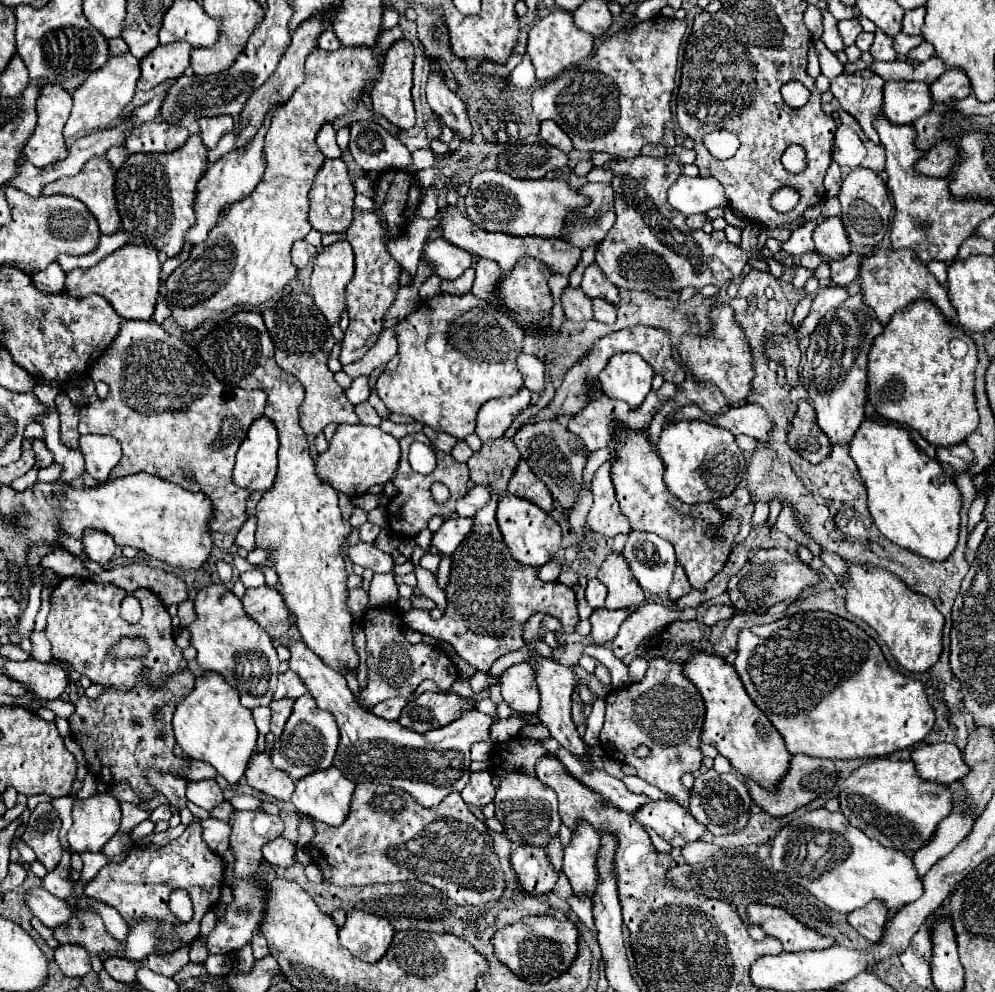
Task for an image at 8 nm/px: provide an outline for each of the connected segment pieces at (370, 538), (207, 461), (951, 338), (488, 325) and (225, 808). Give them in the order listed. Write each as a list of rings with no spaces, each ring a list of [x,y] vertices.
[[[366,521],[360,528],[359,528],[359,536],[360,539],[367,543],[372,543],[376,540],[380,532],[380,527]]]
[[[122,321],[122,329],[104,351],[104,357],[96,361],[90,373],[92,379],[104,381],[110,385],[110,395],[104,401],[92,399],[80,411],[80,435],[98,433],[112,435],[122,445],[122,459],[118,467],[112,469],[112,477],[132,475],[138,471],[152,473],[166,481],[172,481],[184,489],[204,493],[214,505],[214,519],[208,523],[212,531],[236,535],[246,515],[246,503],[250,491],[232,483],[232,467],[238,445],[244,441],[248,427],[262,417],[266,395],[264,391],[246,391],[242,387],[232,387],[216,379],[208,365],[200,359],[196,347],[190,347],[186,341],[176,339],[166,333],[154,321]]]
[[[916,299],[908,307],[896,311],[884,331],[874,339],[868,355],[868,401],[880,417],[916,429],[932,445],[956,445],[962,443],[978,425],[974,399],[976,365],[978,349],[972,337],[948,321],[932,301]]]
[[[440,293],[420,303],[416,311],[396,325],[396,333],[400,363],[394,371],[386,371],[382,377],[378,377],[376,393],[390,413],[408,415],[414,421],[432,427],[434,431],[444,431],[460,441],[466,439],[470,433],[474,433],[476,413],[482,403],[504,395],[514,395],[524,385],[522,373],[516,367],[516,359],[524,349],[524,329],[496,305],[474,297],[472,293],[460,297]]]
[[[224,801],[224,803],[220,803],[216,809],[212,809],[212,811],[210,811],[210,817],[230,823],[230,817],[232,817],[232,813],[234,813],[234,807],[232,807],[228,801]]]

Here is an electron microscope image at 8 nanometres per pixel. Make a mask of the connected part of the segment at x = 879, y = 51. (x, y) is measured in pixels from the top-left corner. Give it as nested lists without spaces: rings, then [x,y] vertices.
[[[876,29],[876,39],[872,43],[872,57],[876,61],[894,61],[896,59],[896,51],[892,49],[892,37],[888,33],[882,33],[882,29]]]

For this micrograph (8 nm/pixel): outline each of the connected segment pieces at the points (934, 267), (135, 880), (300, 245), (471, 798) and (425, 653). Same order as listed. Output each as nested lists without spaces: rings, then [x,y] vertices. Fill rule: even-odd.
[[[933,260],[927,264],[928,269],[932,271],[932,274],[940,284],[947,282],[947,267],[945,262]]]
[[[192,823],[178,839],[164,847],[158,849],[142,845],[130,847],[128,857],[122,863],[108,863],[106,867],[100,869],[100,873],[86,883],[84,893],[92,899],[100,899],[118,909],[118,913],[130,927],[146,917],[160,919],[166,925],[166,929],[176,927],[176,935],[172,935],[172,941],[186,943],[198,937],[200,919],[210,907],[216,905],[220,897],[222,879],[224,879],[222,857],[210,851],[210,847],[202,839],[202,827],[198,823]],[[176,889],[184,889],[192,899],[194,917],[188,923],[180,923],[168,909],[168,895]]]
[[[300,239],[292,245],[292,265],[300,271],[316,257],[316,247],[310,245],[306,239]]]
[[[480,771],[480,773],[470,773],[470,781],[468,781],[468,785],[464,787],[464,791],[460,795],[468,805],[484,807],[484,805],[492,803],[494,793],[496,793],[496,789],[492,785],[490,773]]]
[[[368,609],[364,615],[364,631],[368,639],[368,685],[358,691],[358,701],[364,709],[370,709],[390,697],[408,697],[424,679],[432,679],[442,691],[446,691],[456,681],[456,667],[444,651],[428,643],[410,645],[400,635],[400,629],[402,619],[398,613],[394,613],[392,617],[390,609]],[[384,677],[388,677],[388,681]]]

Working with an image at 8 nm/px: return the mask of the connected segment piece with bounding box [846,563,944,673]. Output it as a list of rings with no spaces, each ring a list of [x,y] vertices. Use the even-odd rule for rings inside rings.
[[[848,565],[850,581],[846,595],[846,609],[868,623],[882,641],[888,645],[892,657],[910,673],[924,673],[934,667],[942,653],[942,627],[944,617],[934,603],[920,593],[910,591],[896,575],[884,573],[884,569],[868,569],[860,565]]]

